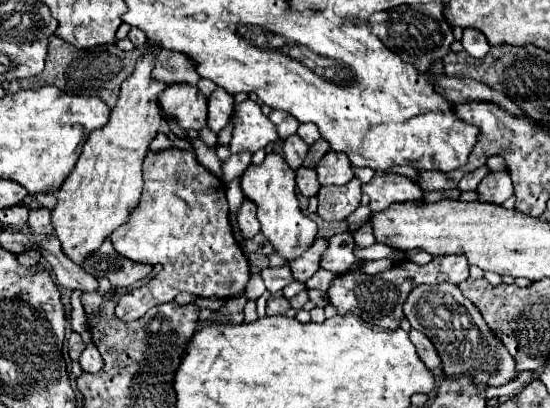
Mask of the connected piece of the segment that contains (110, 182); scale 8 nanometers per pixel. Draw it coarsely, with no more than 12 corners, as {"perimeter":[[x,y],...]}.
{"perimeter":[[151,43],[51,223],[77,265],[125,225],[163,121]]}

